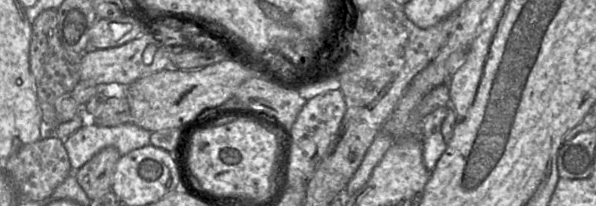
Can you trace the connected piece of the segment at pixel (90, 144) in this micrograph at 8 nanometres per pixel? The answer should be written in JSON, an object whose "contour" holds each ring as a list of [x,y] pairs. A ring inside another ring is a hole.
{"contour":[[[87,120],[81,128],[63,140],[63,145],[72,171],[75,172],[105,147],[115,147],[123,156],[148,145],[150,135],[150,131],[133,123],[104,127]]]}

